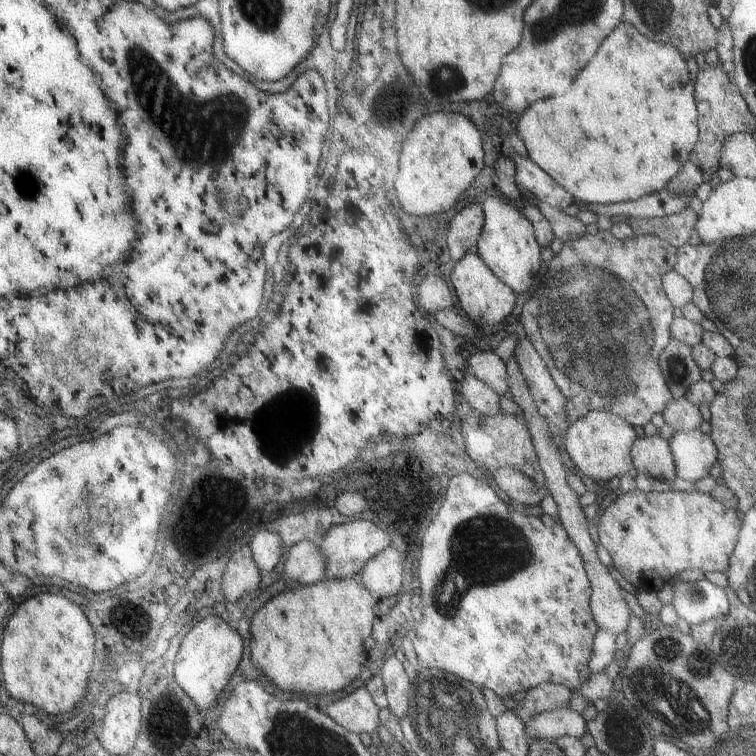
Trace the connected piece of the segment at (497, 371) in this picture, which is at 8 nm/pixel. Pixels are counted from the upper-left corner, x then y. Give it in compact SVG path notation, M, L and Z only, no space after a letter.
M479 351L467 359L467 373L477 378L495 394L503 395L508 390L508 376L503 360L493 351Z

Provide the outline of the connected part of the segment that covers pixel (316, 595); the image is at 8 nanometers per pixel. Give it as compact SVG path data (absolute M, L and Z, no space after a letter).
M324 577L318 582L299 583L291 590L275 594L249 618L251 664L277 688L287 693L298 692L303 696L307 693L317 695L340 691L359 676L363 666L363 640L369 636L369 630L373 627L375 601L371 592L364 585L354 582L352 577Z

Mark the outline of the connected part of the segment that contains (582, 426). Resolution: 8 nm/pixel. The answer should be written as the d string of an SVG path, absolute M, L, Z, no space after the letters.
M591 410L585 416L570 423L563 434L563 448L571 462L584 476L593 481L605 482L605 486L614 490L616 480L632 467L630 447L637 439L633 426L629 426L622 418L617 418L609 412Z

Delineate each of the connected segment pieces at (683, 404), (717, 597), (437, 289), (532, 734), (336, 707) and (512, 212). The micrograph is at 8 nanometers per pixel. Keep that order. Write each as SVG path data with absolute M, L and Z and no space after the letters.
M684 397L671 399L660 412L664 423L673 431L691 431L698 429L702 418L699 410Z
M706 579L676 583L670 604L673 605L677 617L690 626L725 616L729 609L724 590Z
M431 274L425 275L417 286L417 304L430 315L435 310L451 307L453 300L447 284L441 277Z
M568 707L552 709L527 720L527 740L542 738L553 741L561 736L580 739L586 733L586 720Z
M357 688L355 692L329 702L325 708L326 716L347 732L357 735L371 734L376 730L378 712L365 688Z
M486 198L481 204L482 227L473 250L487 266L491 274L503 282L511 292L528 291L536 284L537 272L541 268L539 244L535 240L531 223L523 218L518 208L504 198Z

